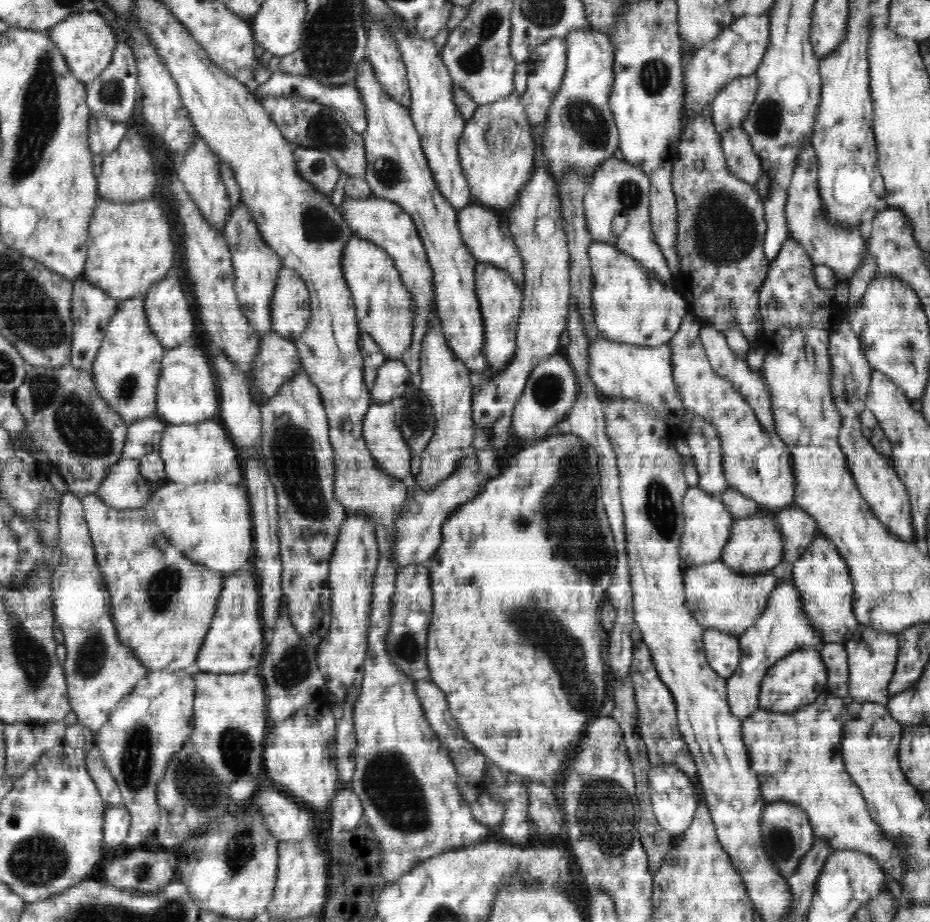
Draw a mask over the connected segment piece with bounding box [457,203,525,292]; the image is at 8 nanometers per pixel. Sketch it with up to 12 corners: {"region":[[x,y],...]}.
{"region":[[488,207],[457,212],[480,263],[508,271],[523,292],[523,260],[508,224]]}

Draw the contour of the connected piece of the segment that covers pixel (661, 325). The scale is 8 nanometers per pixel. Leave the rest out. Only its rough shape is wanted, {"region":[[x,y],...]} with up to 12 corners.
{"region":[[611,244],[588,245],[594,325],[612,342],[668,343],[680,291]]}

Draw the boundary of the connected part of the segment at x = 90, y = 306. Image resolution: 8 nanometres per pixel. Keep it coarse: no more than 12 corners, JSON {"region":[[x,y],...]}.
{"region":[[73,279],[69,365],[91,369],[119,302]]}

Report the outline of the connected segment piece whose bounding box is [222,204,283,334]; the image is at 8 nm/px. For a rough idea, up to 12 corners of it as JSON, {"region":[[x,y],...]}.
{"region":[[249,208],[222,231],[240,309],[256,331],[272,328],[270,304],[282,259]]}

